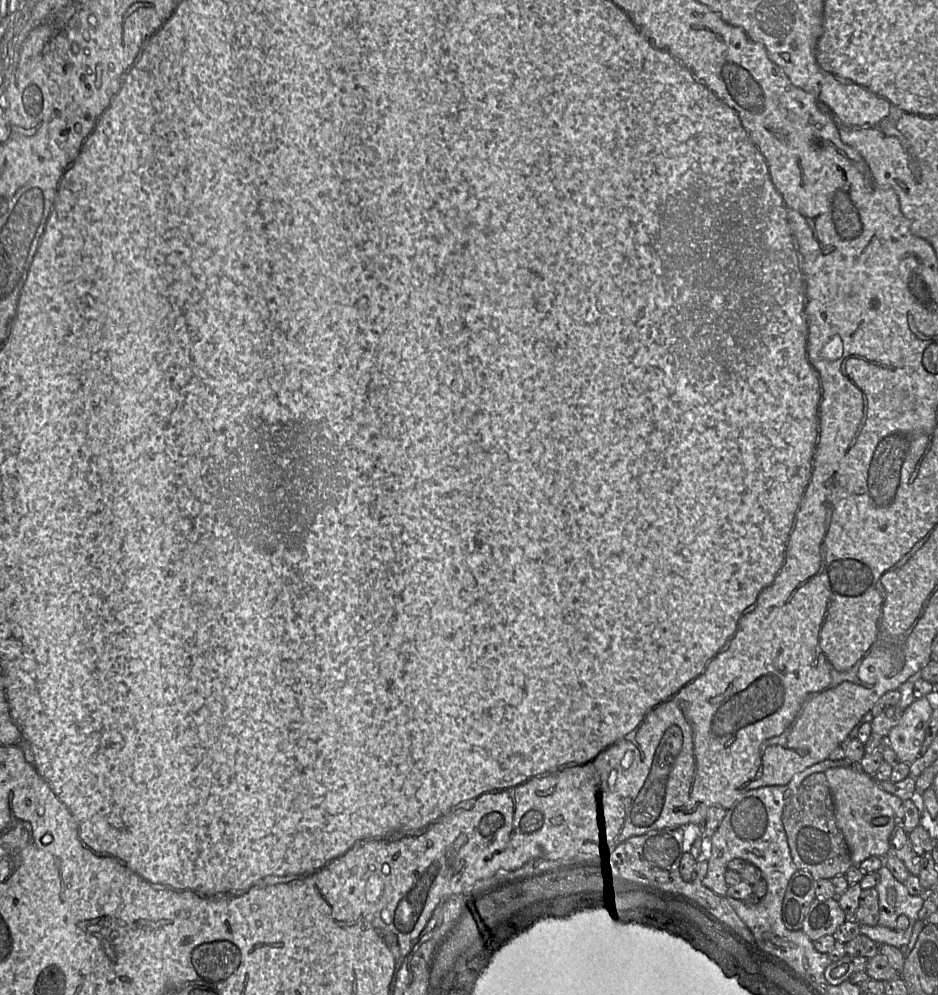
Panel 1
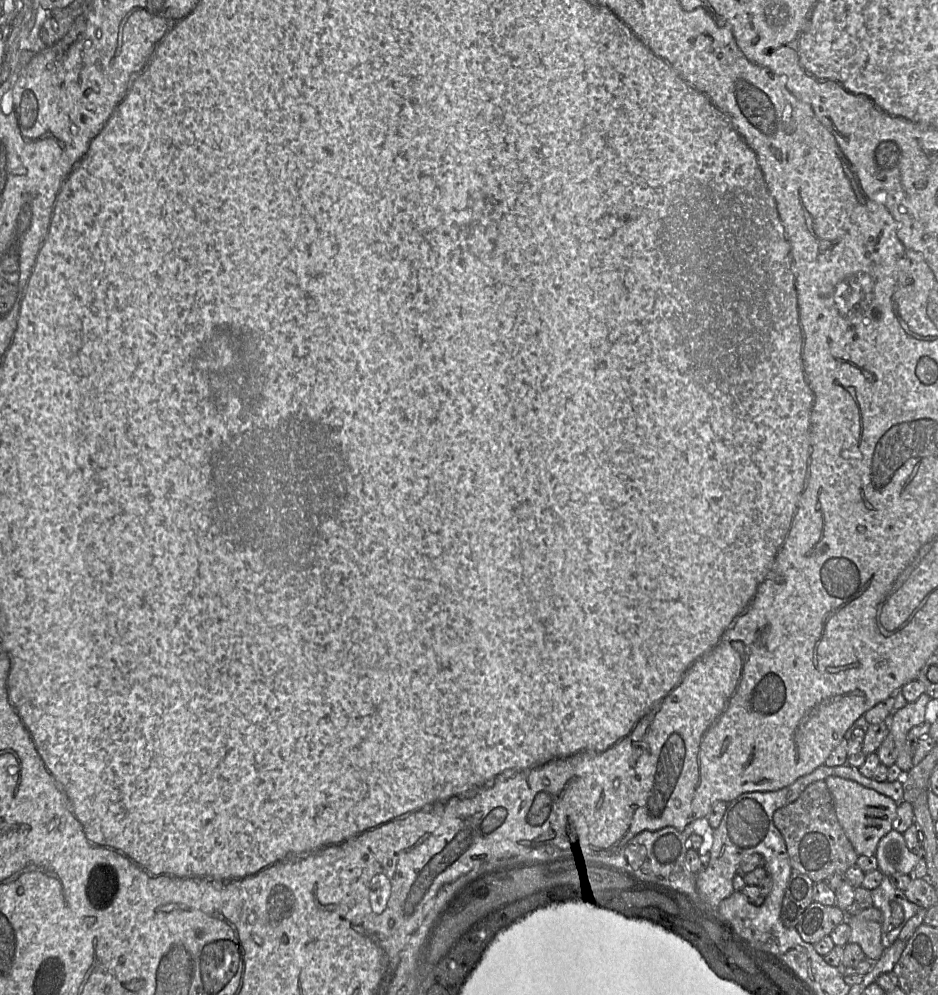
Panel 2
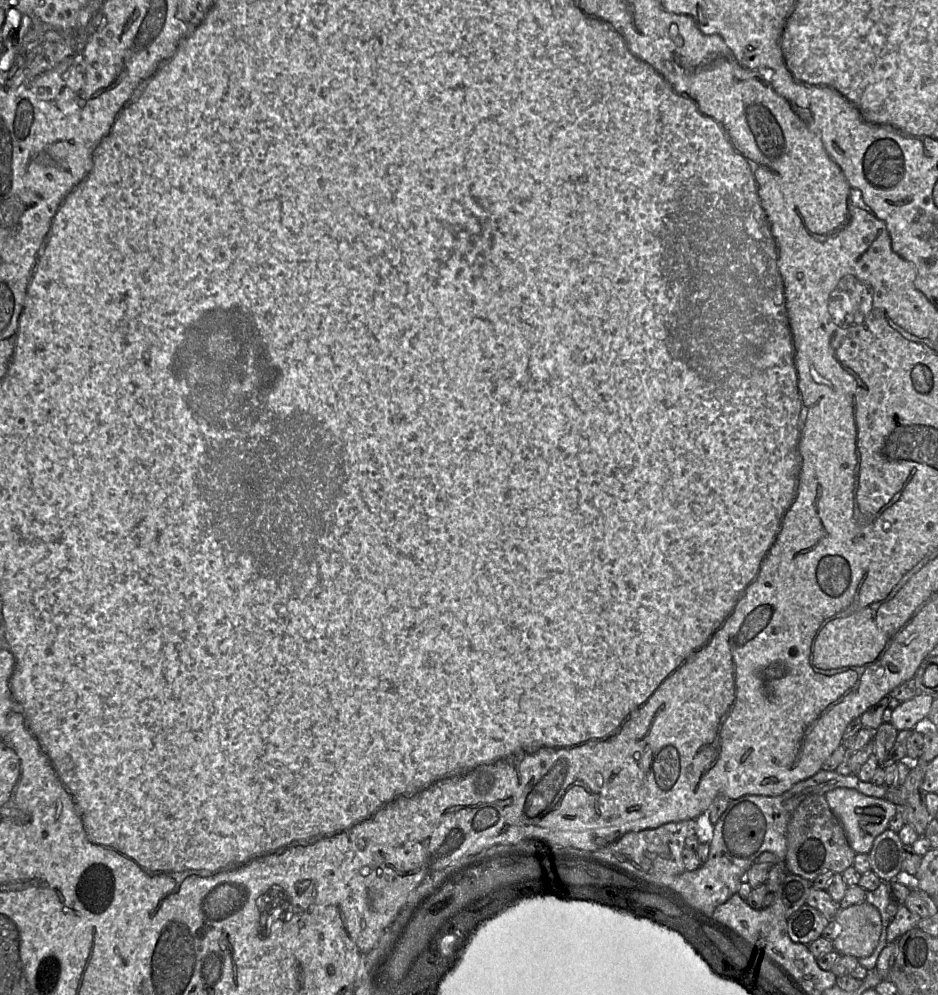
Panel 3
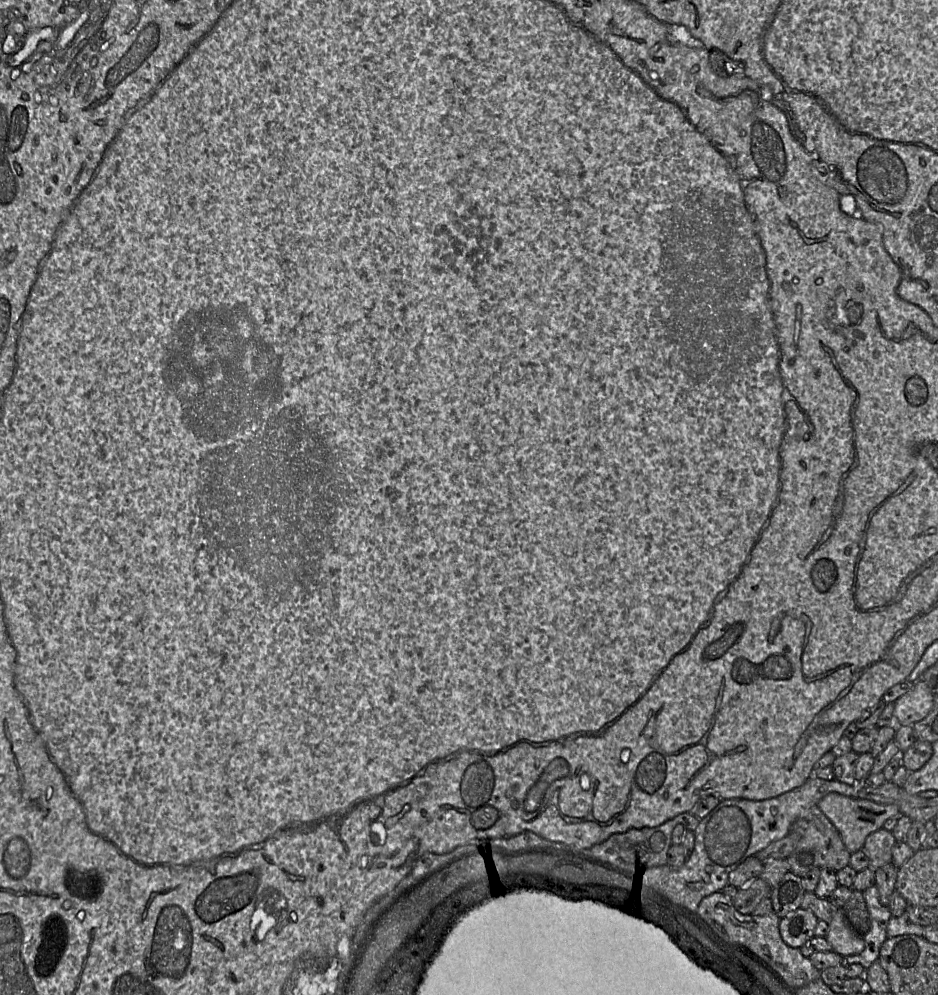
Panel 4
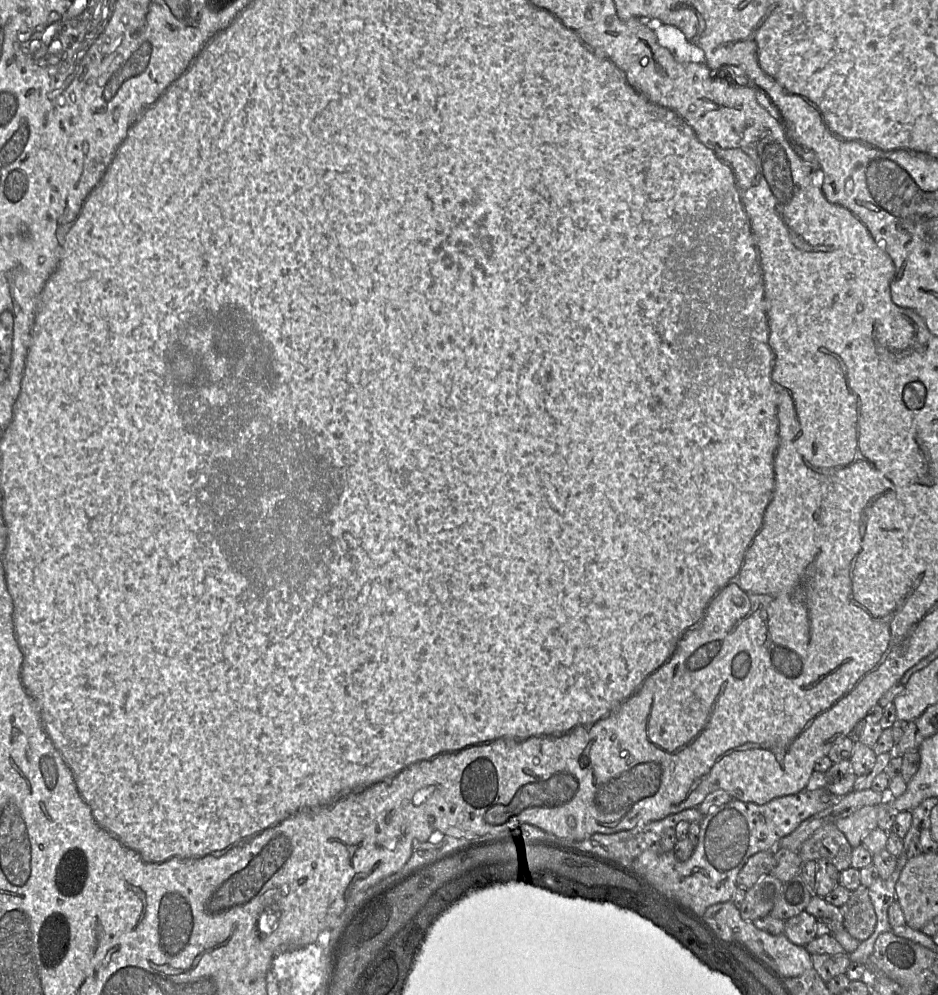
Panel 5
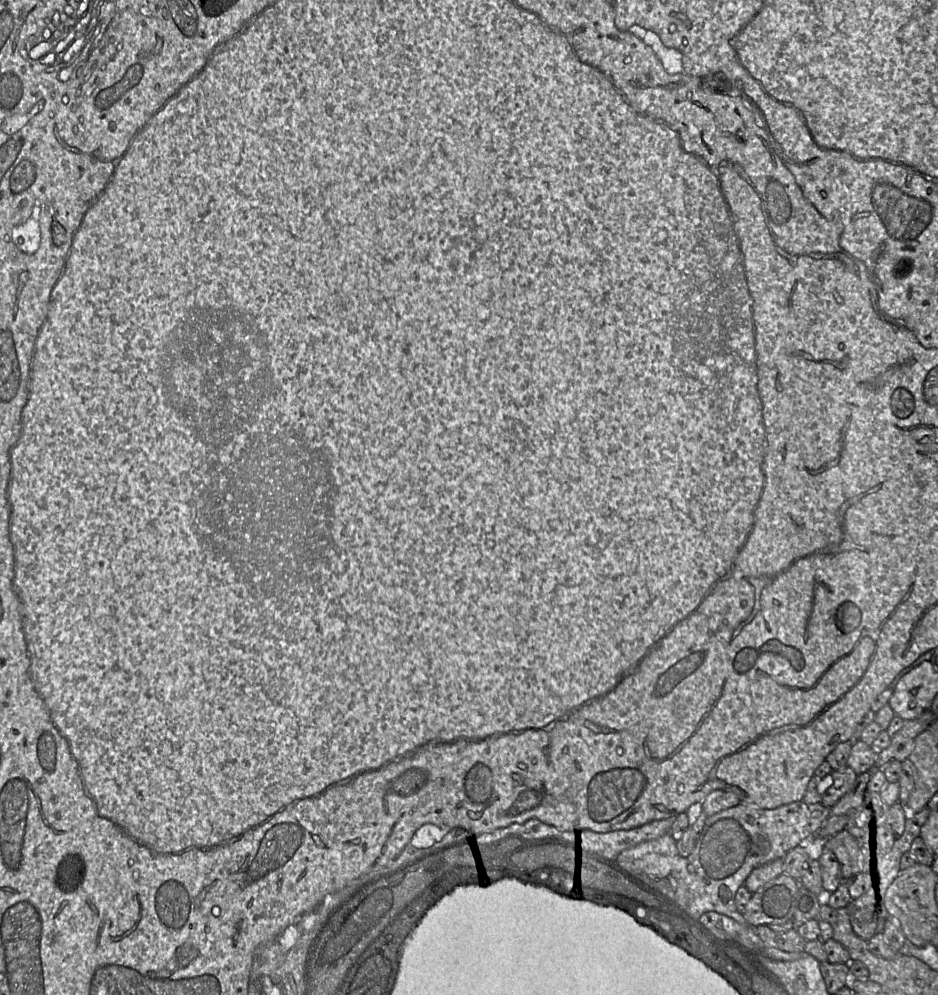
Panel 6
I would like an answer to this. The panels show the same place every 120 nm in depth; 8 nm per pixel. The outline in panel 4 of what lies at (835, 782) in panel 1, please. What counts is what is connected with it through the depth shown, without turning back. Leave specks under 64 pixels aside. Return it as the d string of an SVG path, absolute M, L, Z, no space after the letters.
M838 793L823 797L818 807L838 830L851 854L861 850L867 836L882 828L887 819L900 814L894 804L880 804Z

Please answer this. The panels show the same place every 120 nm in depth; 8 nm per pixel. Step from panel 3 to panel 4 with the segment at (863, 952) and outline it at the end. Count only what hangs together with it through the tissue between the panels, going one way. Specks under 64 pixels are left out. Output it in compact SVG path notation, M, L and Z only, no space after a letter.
M838 909L829 923L826 940L842 957L860 954L865 948L864 936L852 928L843 909Z

